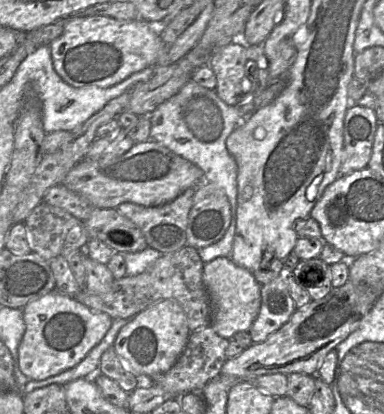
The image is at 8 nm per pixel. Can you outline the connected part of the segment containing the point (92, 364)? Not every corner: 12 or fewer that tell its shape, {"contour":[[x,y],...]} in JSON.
{"contour":[[115,318],[103,339],[76,366],[40,381],[29,381],[25,395],[51,384],[92,378],[102,354],[113,346],[129,319]]}

